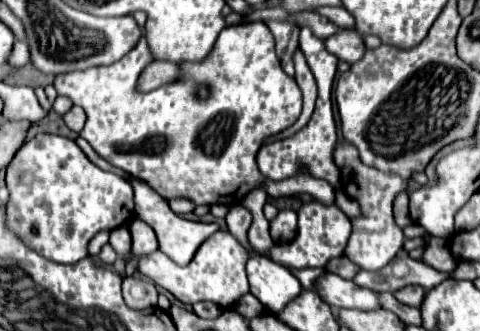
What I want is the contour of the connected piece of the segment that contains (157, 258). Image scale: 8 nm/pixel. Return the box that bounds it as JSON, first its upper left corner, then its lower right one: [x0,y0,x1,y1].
[138,230,254,308]

